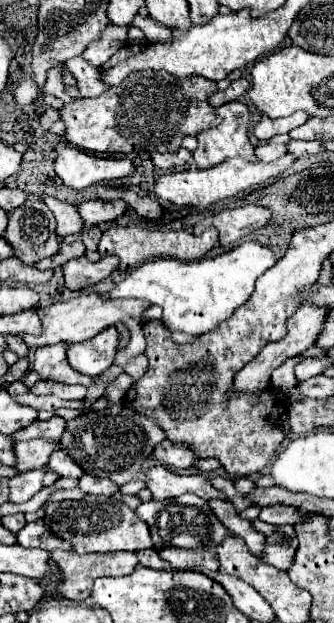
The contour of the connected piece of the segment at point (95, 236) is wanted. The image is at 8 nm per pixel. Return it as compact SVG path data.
M98 226L90 228L88 232L80 232L78 240L84 242L84 246L86 246L86 258L88 260L98 260L100 258L100 252L98 252L98 240L100 240L100 236L102 236L102 230Z

